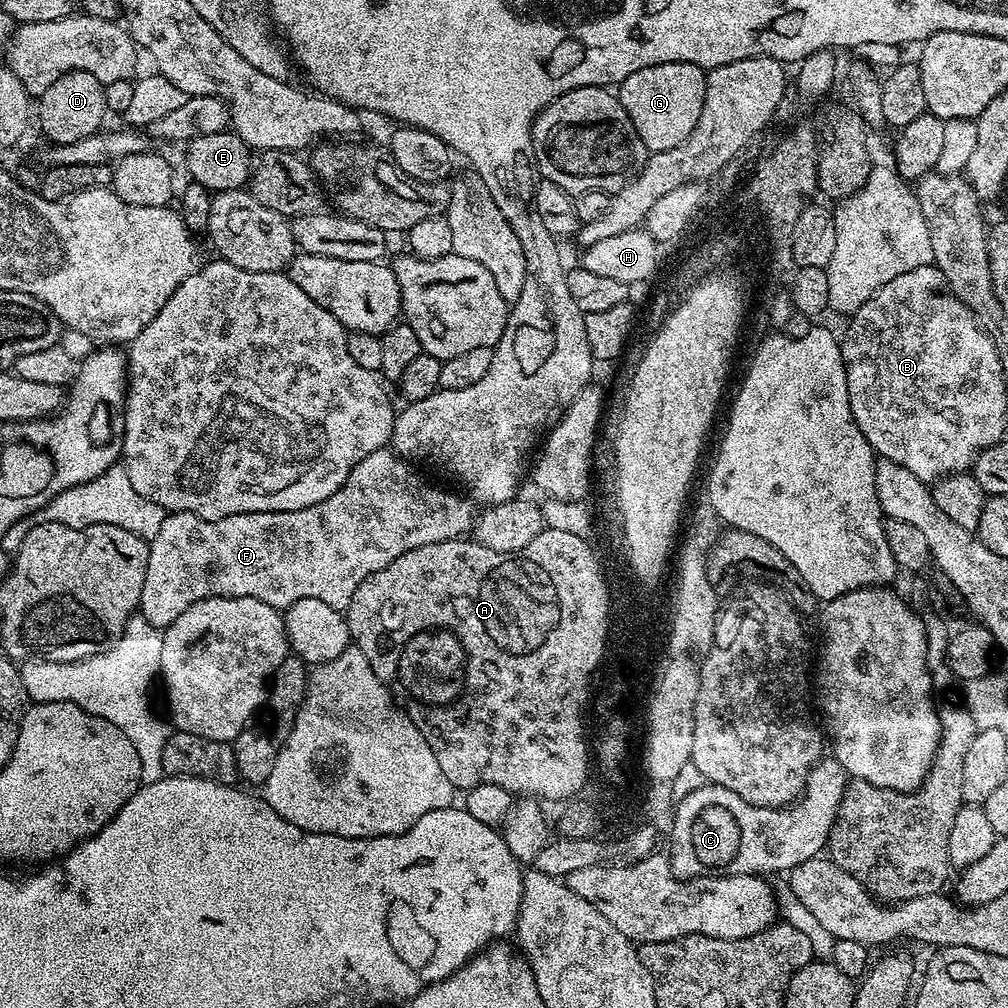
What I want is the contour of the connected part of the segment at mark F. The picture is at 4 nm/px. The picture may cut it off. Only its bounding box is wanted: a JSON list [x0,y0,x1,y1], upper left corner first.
[139,446,474,629]

